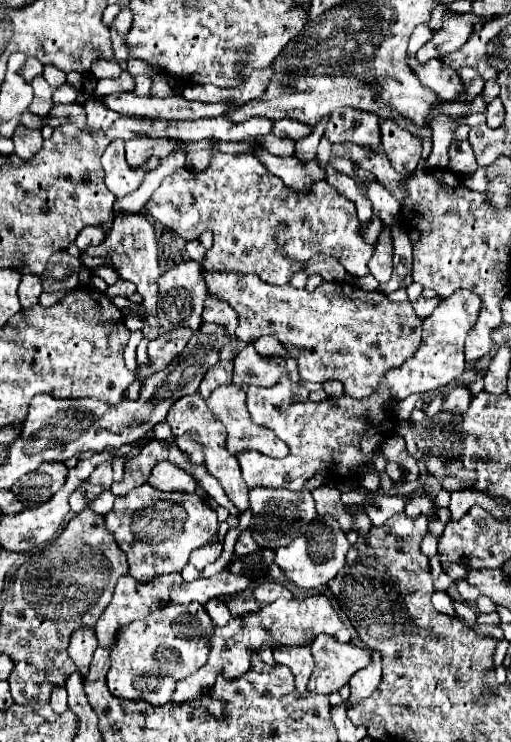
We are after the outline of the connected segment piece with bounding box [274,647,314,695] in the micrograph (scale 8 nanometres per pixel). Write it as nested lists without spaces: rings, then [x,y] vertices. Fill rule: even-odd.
[[[274,647],[274,659],[290,667],[296,677],[296,693],[308,695],[308,679],[314,671],[314,657],[310,647]]]

